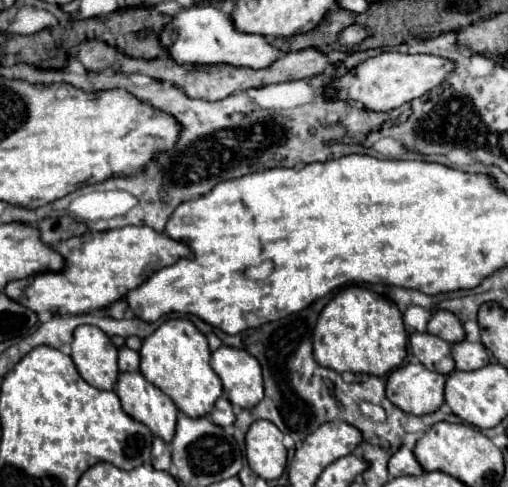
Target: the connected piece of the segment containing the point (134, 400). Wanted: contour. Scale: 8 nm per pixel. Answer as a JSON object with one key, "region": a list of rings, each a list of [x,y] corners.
{"region":[[[140,371],[120,373],[114,391],[120,397],[122,409],[132,419],[150,427],[150,431],[166,443],[172,441],[178,409],[166,393],[154,389]]]}

